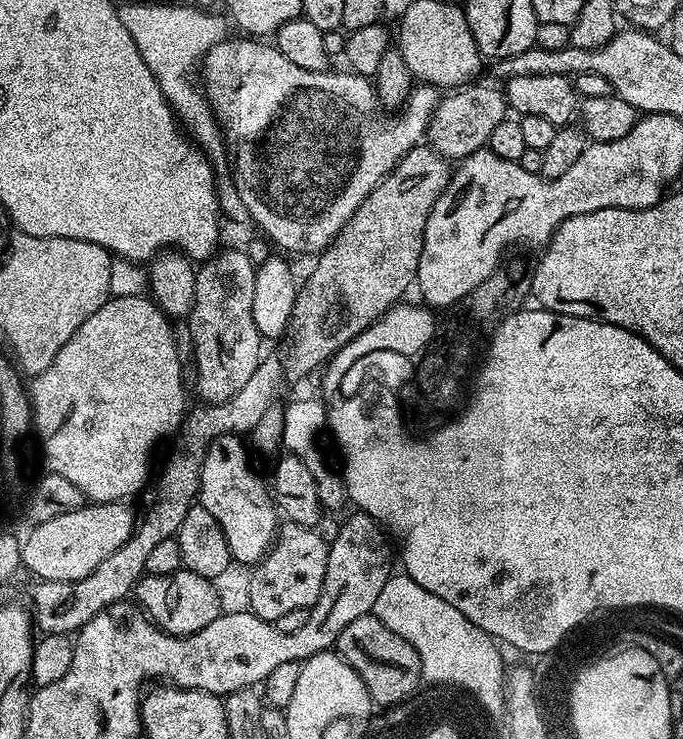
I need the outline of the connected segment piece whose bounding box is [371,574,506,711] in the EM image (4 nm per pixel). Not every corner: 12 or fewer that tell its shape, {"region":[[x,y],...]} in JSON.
{"region":[[407,574],[371,615],[414,646],[421,677],[500,708],[501,645]]}

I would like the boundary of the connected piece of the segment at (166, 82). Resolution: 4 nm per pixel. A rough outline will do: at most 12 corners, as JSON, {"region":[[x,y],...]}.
{"region":[[171,2],[117,7],[179,123],[213,169],[230,161],[192,71],[225,17]]}

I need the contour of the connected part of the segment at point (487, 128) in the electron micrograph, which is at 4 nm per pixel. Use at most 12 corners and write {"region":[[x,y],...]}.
{"region":[[472,82],[449,91],[427,143],[449,162],[485,147],[509,115],[505,93]]}

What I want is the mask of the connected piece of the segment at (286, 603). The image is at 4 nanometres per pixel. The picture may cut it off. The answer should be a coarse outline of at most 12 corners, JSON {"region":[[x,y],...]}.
{"region":[[284,522],[248,584],[247,607],[275,622],[322,594],[328,544]]}

